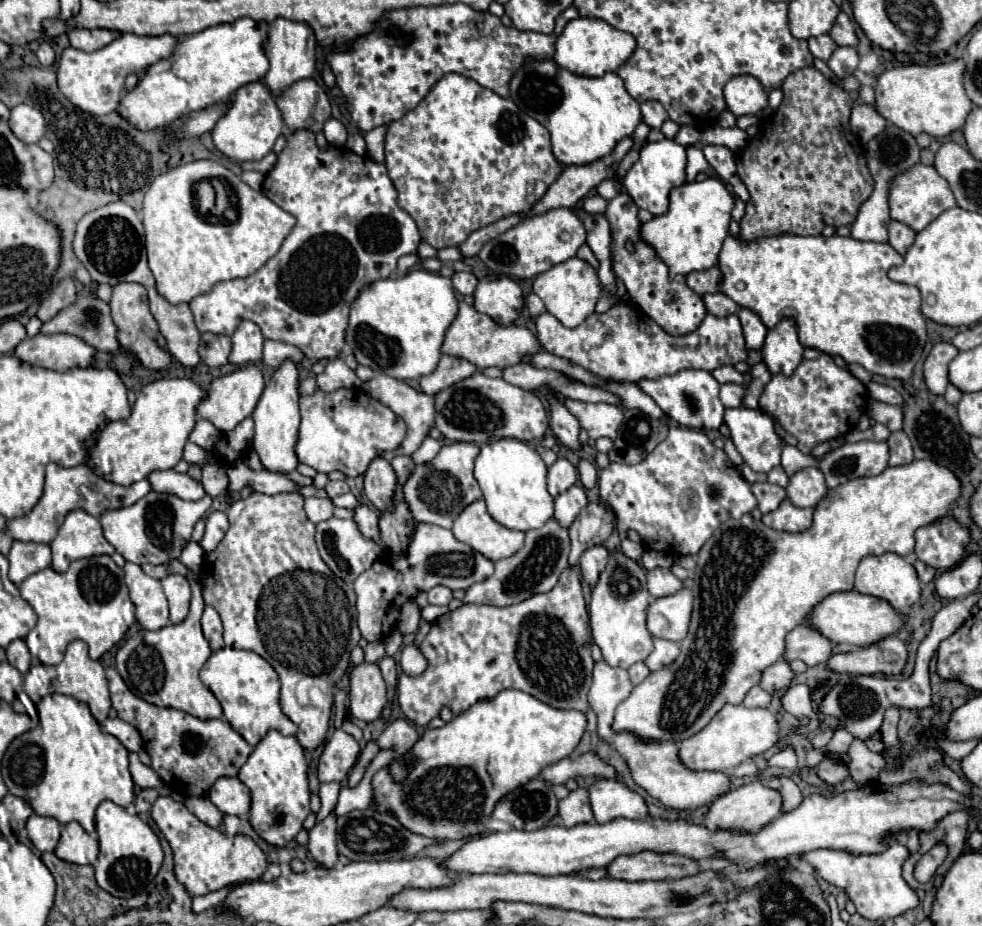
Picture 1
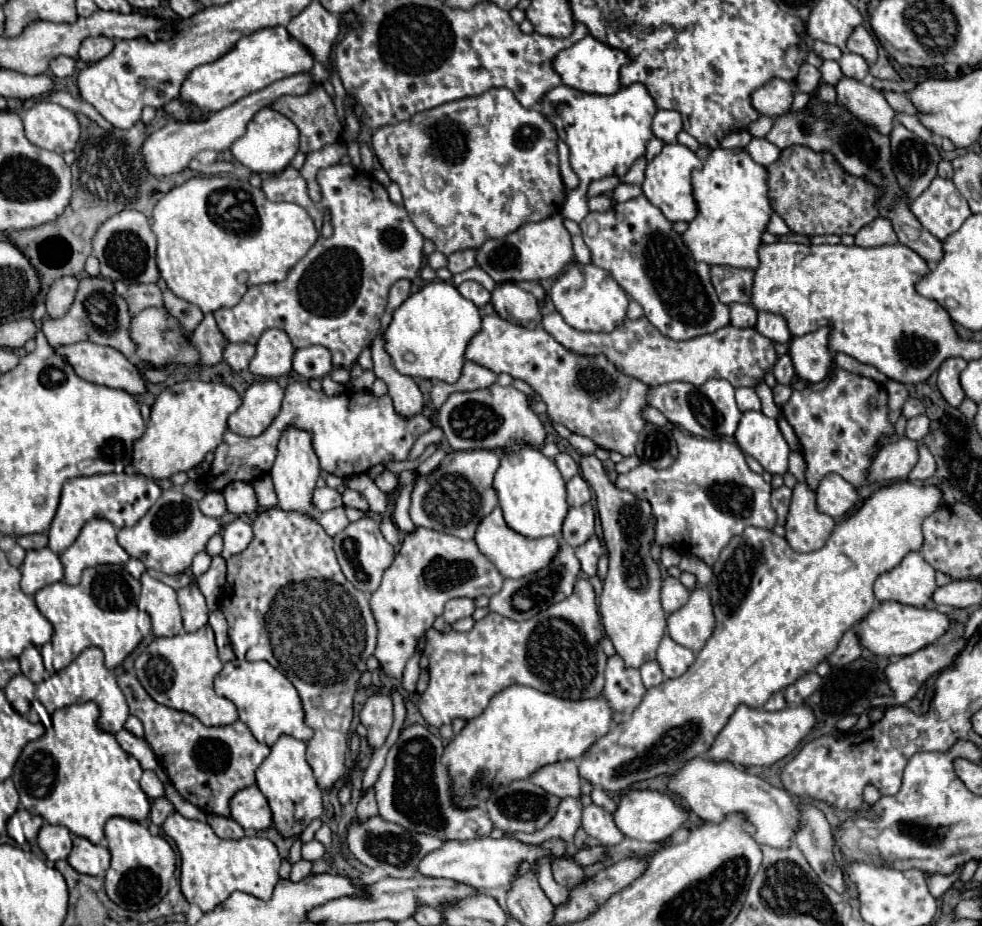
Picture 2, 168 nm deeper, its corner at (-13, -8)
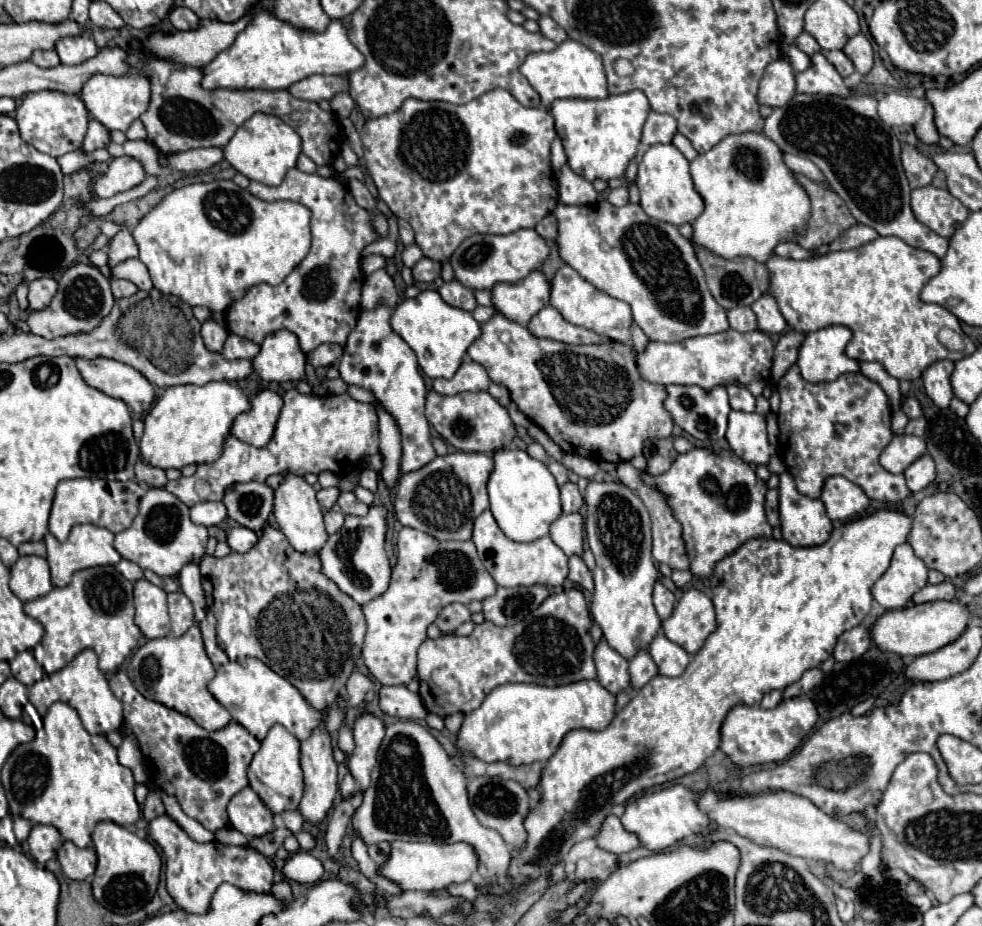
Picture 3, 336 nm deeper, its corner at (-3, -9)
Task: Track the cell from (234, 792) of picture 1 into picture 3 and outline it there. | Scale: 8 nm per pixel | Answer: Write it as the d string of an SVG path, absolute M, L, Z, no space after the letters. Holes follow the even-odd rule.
M246 786L228 804L230 826L244 836L264 836L272 832L272 812L264 806L258 794Z

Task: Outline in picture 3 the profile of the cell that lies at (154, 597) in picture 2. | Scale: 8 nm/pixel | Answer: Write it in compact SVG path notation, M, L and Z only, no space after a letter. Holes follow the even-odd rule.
M148 580L134 582L136 624L146 638L162 638L170 634L170 616L166 608L166 592Z

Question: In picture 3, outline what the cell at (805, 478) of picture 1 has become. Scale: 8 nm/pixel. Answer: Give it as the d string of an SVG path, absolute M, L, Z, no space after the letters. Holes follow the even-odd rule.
M844 476L826 478L820 500L830 520L848 520L868 506L866 494Z

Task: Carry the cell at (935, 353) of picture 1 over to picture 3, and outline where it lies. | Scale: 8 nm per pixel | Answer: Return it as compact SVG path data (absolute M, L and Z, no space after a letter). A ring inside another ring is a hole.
M938 360L938 362L930 364L924 370L924 374L922 374L926 394L932 398L932 402L938 408L948 408L950 400L954 398L950 380L948 380L952 370L954 370L954 362L952 360Z

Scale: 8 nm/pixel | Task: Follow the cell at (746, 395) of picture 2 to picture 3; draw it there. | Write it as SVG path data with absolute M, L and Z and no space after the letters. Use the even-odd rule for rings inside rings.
M728 386L728 396L730 396L730 406L732 410L742 410L742 412L754 412L754 396L744 388L744 386Z

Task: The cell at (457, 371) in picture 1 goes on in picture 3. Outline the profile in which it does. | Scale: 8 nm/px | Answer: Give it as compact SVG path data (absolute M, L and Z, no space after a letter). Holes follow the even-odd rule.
M464 358L458 372L450 380L436 378L434 384L432 384L432 390L438 392L438 394L444 394L444 396L454 396L454 394L460 394L460 392L488 390L490 382L492 380L490 380L490 376L488 376L488 372L484 370L482 364L476 364L468 358Z

